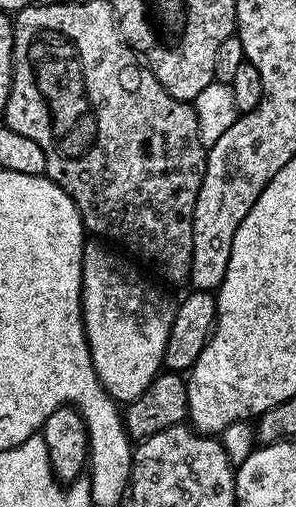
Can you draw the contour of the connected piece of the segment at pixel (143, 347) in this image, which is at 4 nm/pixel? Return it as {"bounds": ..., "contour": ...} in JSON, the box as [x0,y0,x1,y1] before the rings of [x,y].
{"bounds":[83,238,175,402],"contour":[[[95,238],[83,245],[83,329],[87,332],[95,373],[104,390],[116,402],[130,402],[161,371],[175,310],[166,294],[154,288],[126,255],[118,256],[106,247],[110,248]]]}

